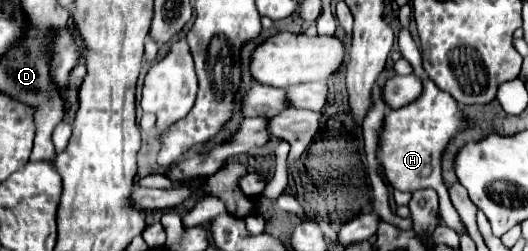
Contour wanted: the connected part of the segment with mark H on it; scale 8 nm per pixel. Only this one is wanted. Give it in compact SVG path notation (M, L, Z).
M400 29L398 45L400 45L402 57L406 61L410 61L410 65L414 67L414 73L424 79L424 91L422 91L420 99L416 99L414 103L394 109L386 115L384 129L380 133L382 145L378 151L380 161L382 161L382 173L388 179L388 183L398 191L418 191L418 189L426 189L426 187L434 189L440 197L442 221L450 229L456 229L456 227L460 227L462 221L460 221L458 211L450 203L448 189L442 179L442 155L444 155L444 149L448 147L448 143L452 141L452 137L456 137L458 133L464 133L468 129L468 119L466 119L462 107L458 105L458 101L452 95L440 91L426 77L426 73L420 65L420 49L408 29Z

